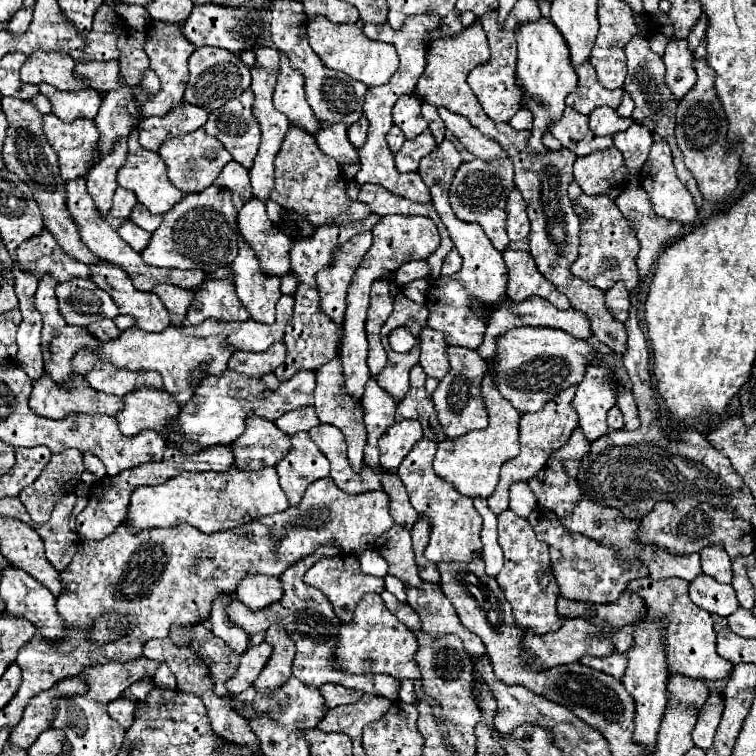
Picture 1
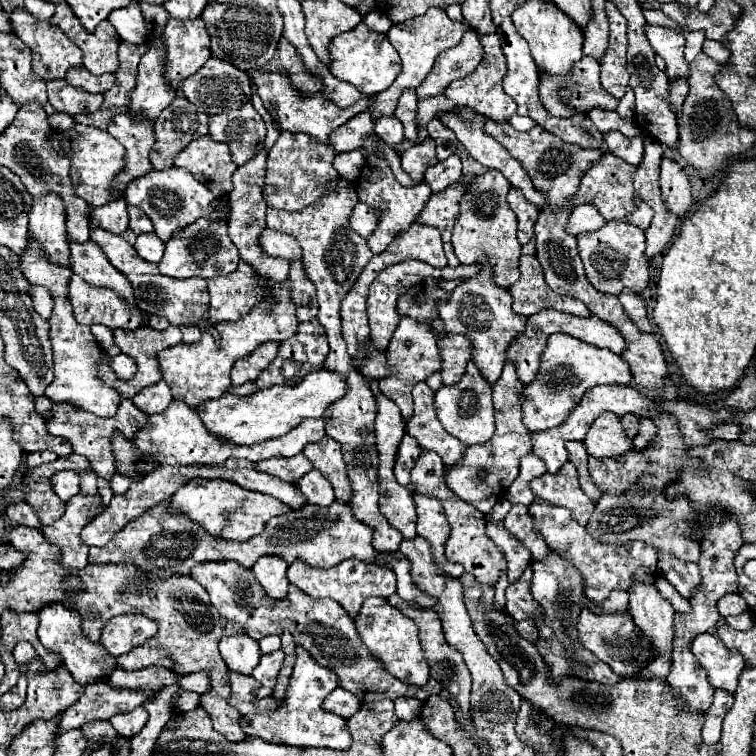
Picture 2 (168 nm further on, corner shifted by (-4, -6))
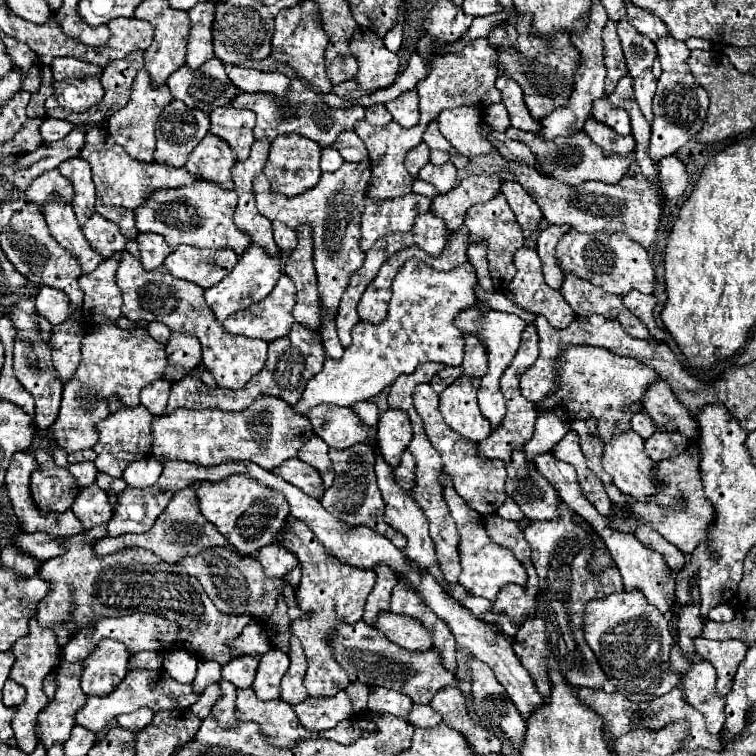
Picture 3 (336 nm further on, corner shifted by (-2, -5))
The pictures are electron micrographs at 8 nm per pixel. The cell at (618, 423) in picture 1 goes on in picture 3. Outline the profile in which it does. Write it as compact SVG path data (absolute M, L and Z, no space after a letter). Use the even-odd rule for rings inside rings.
M635 413L635 415L633 415L633 419L631 419L631 429L633 429L637 435L641 435L643 439L647 439L647 437L655 431L651 419L649 419L645 413Z

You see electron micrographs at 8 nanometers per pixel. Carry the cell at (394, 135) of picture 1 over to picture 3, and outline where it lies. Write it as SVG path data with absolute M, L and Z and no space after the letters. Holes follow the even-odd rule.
M371 105L365 109L365 119L371 123L371 125L389 125L393 121L393 117L389 117L385 105Z

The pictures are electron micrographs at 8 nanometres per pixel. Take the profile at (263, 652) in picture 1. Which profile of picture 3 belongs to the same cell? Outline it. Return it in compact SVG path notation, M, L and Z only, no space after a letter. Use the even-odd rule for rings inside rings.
M271 649L269 653L265 653L265 657L259 659L253 691L261 701L279 697L279 681L287 669L289 669L289 657L279 649Z

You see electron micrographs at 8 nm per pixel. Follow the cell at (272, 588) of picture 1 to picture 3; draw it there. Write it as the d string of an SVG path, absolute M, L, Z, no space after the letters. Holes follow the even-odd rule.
M267 545L257 551L257 561L263 565L263 571L271 579L283 579L293 567L297 567L297 557L287 551L283 545Z

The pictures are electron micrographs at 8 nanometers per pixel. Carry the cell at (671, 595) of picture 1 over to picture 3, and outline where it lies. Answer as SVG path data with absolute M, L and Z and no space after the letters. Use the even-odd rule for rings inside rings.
M705 637L693 639L695 653L709 661L717 671L717 693L725 697L731 689L737 665L743 661L747 653L747 645L743 641L731 639L731 641L709 641Z

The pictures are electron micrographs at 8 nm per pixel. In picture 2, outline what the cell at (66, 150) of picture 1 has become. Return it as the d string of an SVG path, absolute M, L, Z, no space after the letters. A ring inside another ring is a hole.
M75 124L75 128L67 132L59 132L59 140L61 146L65 148L65 154L71 158L71 178L73 178L75 194L79 194L93 208L123 198L123 192L113 194L113 186L115 186L113 180L125 168L125 148L119 142L115 142L115 138L111 138L107 130Z

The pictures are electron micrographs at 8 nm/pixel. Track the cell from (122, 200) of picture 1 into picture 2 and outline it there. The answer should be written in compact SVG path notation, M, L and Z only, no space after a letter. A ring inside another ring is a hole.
M115 200L115 202L109 202L107 206L93 208L91 214L93 214L91 226L103 228L113 234L123 234L127 230L129 222L127 222L127 202L125 200Z

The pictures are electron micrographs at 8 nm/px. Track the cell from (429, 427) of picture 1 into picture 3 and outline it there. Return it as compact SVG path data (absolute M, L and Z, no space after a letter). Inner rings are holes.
M423 383L423 385L417 385L417 389L413 391L413 403L415 403L415 409L417 413L421 415L423 419L423 425L425 425L425 433L431 441L431 445L439 451L441 455L441 461L443 461L443 469L445 473L451 475L453 479L453 485L457 489L457 493L465 499L465 503L475 509L477 513L485 515L485 513L493 513L497 511L497 507L503 505L505 501L505 463L495 459L495 461L489 461L485 457L479 457L477 455L477 443L457 435L455 431L451 431L441 413L439 413L439 401L437 401L437 393L431 389L431 385Z

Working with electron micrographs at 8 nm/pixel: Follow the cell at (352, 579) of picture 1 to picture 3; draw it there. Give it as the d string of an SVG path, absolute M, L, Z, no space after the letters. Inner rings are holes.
M293 519L291 527L283 539L283 545L297 555L299 567L303 571L301 575L301 583L295 591L297 597L297 605L307 611L313 613L309 619L303 621L293 621L291 623L291 631L293 635L299 637L303 649L305 649L305 657L307 657L307 673L303 679L303 685L309 693L309 697L321 697L321 695L337 695L341 689L345 689L349 685L349 677L347 673L337 665L337 661L333 659L333 651L329 647L329 635L333 633L333 623L337 619L343 619L347 623L357 623L363 617L363 607L367 601L367 595L371 593L373 585L375 585L375 571L369 569L353 569L349 565L343 565L341 561L337 561L331 553L327 553L327 549L317 541L317 537L313 535L313 531Z

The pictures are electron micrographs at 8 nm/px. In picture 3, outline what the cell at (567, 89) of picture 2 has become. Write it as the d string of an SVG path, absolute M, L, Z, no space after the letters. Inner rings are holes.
M519 17L519 21L517 21L519 39L513 43L505 37L505 31L501 27L503 25L497 25L491 31L489 41L497 49L511 49L511 51L499 51L499 59L497 59L499 69L509 73L509 77L513 77L523 87L525 105L529 107L529 113L533 115L533 119L541 121L543 117L553 113L553 109L565 107L573 93L575 73L581 65L579 63L581 53L571 45L569 37L565 33L559 33L553 43L545 43L545 41L541 41L541 37L533 37L531 27L529 27L529 17ZM513 51L517 51L517 53L513 53Z

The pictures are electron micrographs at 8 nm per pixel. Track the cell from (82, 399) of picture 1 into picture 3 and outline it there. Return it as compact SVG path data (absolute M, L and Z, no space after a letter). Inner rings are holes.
M143 405L121 407L117 413L103 419L97 425L99 439L97 439L95 447L93 447L93 451L97 453L95 467L99 471L111 475L111 477L121 477L129 463L139 461L145 455L149 455L149 449L151 449L151 421L153 421L153 417Z

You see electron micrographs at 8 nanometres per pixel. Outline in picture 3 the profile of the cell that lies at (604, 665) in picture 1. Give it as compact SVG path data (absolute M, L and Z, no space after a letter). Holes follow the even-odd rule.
M561 503L561 517L555 521L533 521L527 529L525 529L525 539L531 545L531 561L537 569L537 577L539 577L539 593L537 593L537 617L527 617L525 625L521 625L519 633L513 637L513 651L519 657L521 665L531 673L533 683L537 687L537 691L543 697L549 697L551 693L551 681L549 681L549 671L559 671L563 673L565 681L573 687L593 687L593 689L601 689L607 681L603 669L599 667L593 651L589 649L589 645L577 645L577 639L571 639L571 633L577 637L577 629L581 629L581 617L585 611L585 603L591 599L603 599L609 597L611 593L621 593L623 591L623 583L621 583L621 575L617 573L615 567L605 569L601 575L591 575L589 571L589 559L591 559L591 537L589 533L585 533L577 523L573 523L573 511Z

